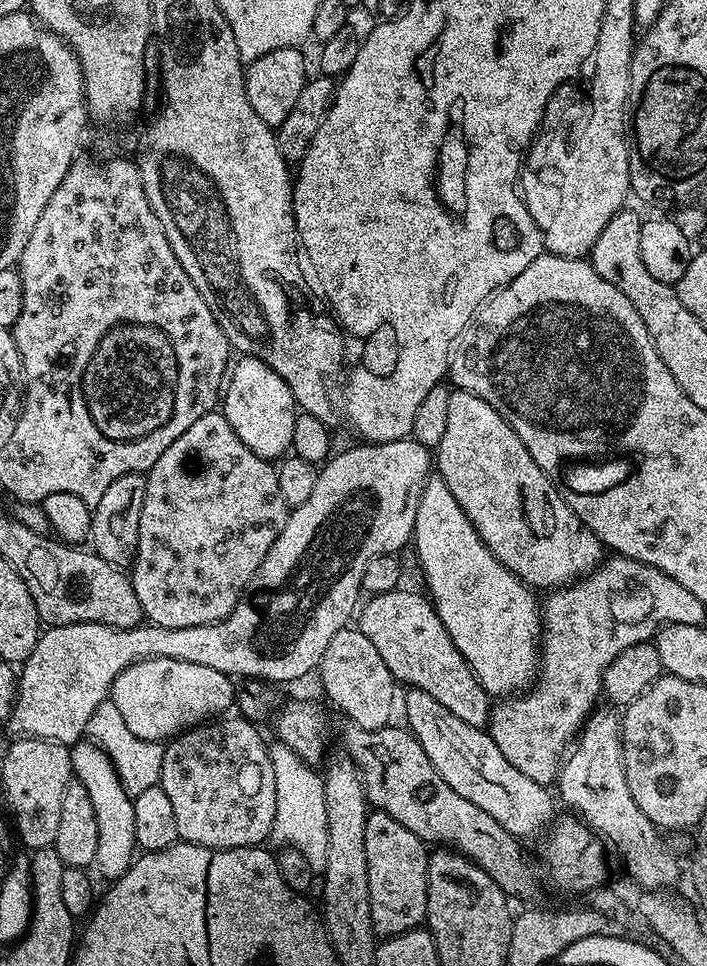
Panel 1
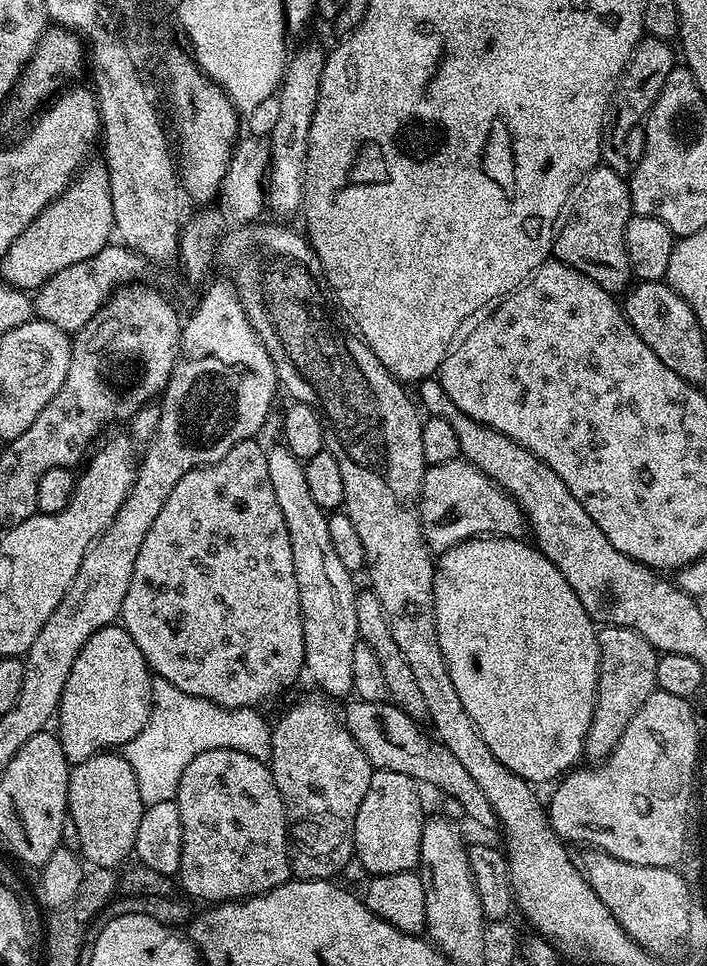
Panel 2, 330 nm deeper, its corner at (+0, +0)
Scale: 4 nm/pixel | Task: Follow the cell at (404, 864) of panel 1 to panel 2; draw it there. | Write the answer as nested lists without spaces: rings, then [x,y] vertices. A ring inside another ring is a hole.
[[[373,771],[370,790],[366,790],[366,798],[362,798],[362,806],[358,806],[358,814],[354,818],[352,835],[355,859],[358,864],[360,860],[368,874],[402,874],[413,871],[419,865],[422,826],[426,819],[419,790],[417,781],[411,780],[406,774]]]

